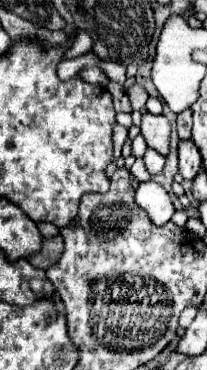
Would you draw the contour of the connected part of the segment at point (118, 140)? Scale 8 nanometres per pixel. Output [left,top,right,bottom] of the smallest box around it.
[112,124,128,162]

